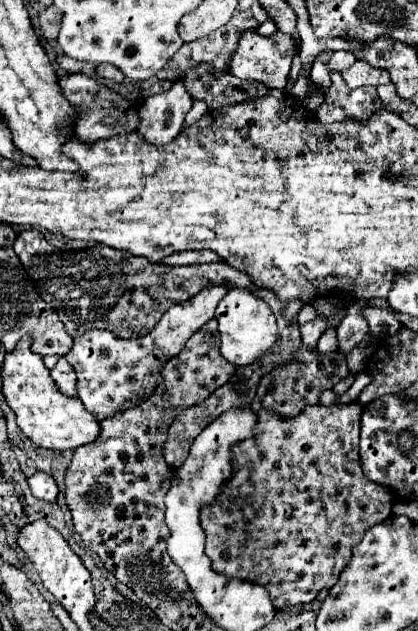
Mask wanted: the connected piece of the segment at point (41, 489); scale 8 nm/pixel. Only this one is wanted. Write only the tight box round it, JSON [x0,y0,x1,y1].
[28,472,58,500]

